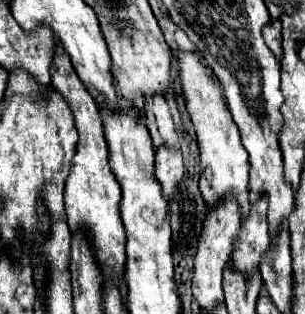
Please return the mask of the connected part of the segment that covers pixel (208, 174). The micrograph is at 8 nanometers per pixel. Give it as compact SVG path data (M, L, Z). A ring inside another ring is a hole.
M180 53L180 79L184 87L184 97L186 97L186 109L192 117L196 137L198 137L198 147L200 147L200 191L208 207L214 207L220 203L224 197L234 197L240 205L242 219L250 215L250 189L248 189L248 175L250 175L250 163L248 163L248 153L244 151L238 135L238 127L224 105L222 91L212 83L206 67L200 63L196 53Z

